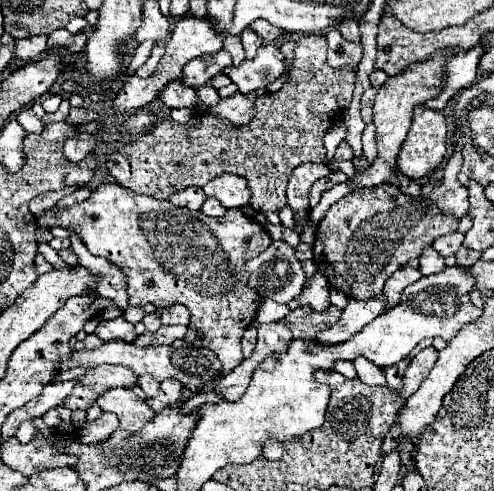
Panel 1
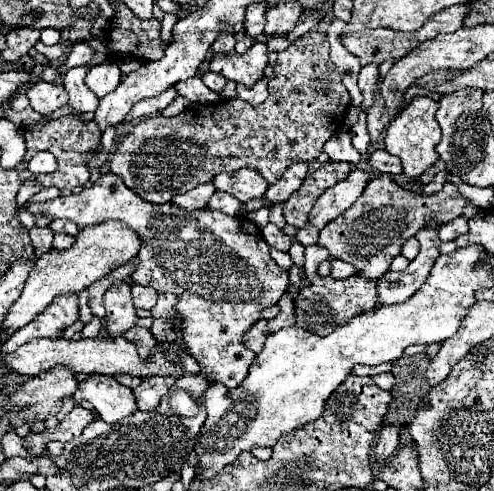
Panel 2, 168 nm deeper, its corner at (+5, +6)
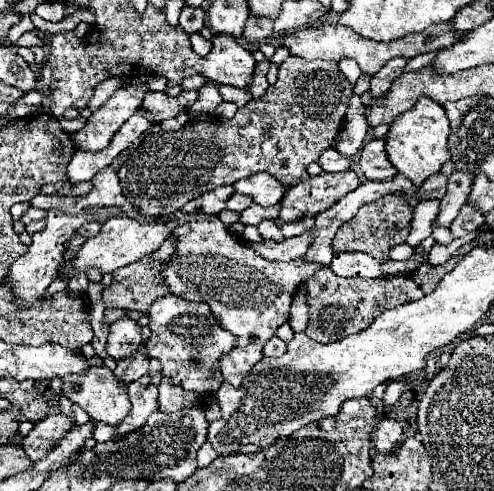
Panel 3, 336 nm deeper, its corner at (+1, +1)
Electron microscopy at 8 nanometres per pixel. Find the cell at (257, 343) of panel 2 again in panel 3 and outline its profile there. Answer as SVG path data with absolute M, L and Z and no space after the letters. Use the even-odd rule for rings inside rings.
M270 337L270 339L266 341L266 345L264 345L264 355L278 357L278 355L282 355L284 351L286 351L286 343L284 343L282 339L278 339L278 337Z

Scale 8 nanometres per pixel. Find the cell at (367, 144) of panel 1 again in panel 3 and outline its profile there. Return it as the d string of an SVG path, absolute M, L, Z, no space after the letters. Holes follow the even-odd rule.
M390 59L374 77L372 77L372 87L370 87L370 93L376 101L380 101L382 97L386 97L390 93L390 87L392 87L392 81L396 77L402 75L402 67L406 65L406 59Z

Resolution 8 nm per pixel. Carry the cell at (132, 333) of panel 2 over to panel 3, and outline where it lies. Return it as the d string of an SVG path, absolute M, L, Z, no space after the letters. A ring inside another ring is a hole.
M142 341L138 347L138 353L134 357L126 357L126 359L118 359L118 365L114 369L116 378L129 385L132 381L140 379L142 375L146 375L149 368L149 358L146 357L146 343Z

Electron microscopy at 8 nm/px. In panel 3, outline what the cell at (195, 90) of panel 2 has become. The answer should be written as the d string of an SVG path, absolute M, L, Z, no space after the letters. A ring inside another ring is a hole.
M192 75L192 77L188 77L188 79L184 79L184 81L180 83L180 87L182 87L184 91L200 91L204 85L206 85L204 75Z

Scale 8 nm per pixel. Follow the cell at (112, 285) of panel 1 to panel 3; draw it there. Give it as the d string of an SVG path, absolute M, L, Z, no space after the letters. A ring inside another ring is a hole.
M124 315L110 325L106 351L110 357L122 359L126 355L132 355L138 349L136 345L140 345L140 341L142 341L142 331L140 331L138 321Z

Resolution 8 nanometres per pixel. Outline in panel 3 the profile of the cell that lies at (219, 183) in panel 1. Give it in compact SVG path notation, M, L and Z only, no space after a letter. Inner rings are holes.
M258 173L258 175L252 175L252 177L240 179L232 187L234 187L236 193L248 195L254 203L264 205L264 207L278 203L282 199L282 195L284 195L284 185L278 183L268 173Z

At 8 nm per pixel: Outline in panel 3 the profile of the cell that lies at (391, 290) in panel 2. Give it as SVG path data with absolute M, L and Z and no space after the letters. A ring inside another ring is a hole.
M452 173L448 177L448 185L446 185L446 195L440 203L440 213L438 213L438 219L436 219L436 225L442 225L442 227L450 227L452 221L456 219L460 207L464 205L468 193L470 193L470 181L472 181L474 175L470 173Z

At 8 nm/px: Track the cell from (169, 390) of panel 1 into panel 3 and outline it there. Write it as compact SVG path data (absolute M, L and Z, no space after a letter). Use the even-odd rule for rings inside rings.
M138 379L128 385L128 395L132 409L126 415L126 419L116 427L116 435L124 435L128 431L134 431L142 427L150 413L158 411L158 387L152 381Z

